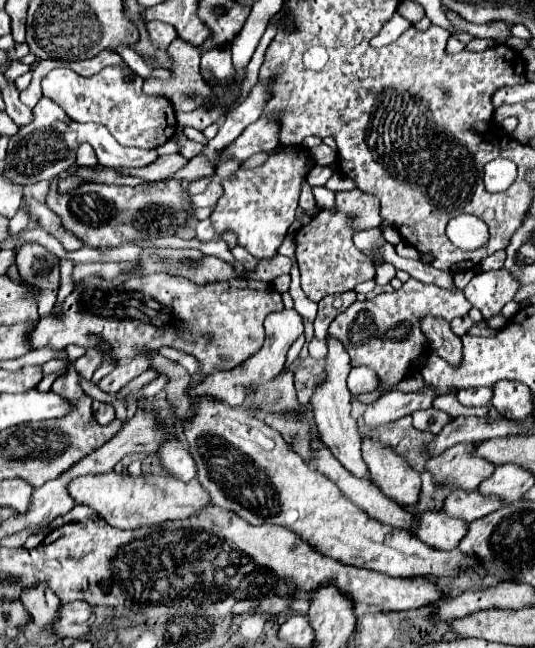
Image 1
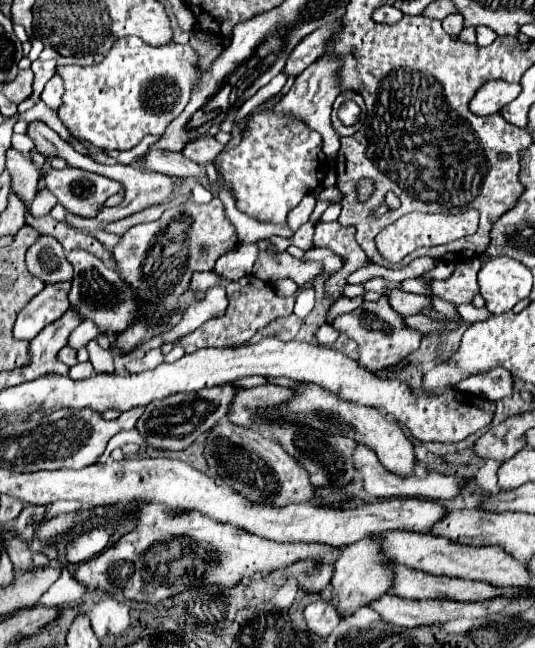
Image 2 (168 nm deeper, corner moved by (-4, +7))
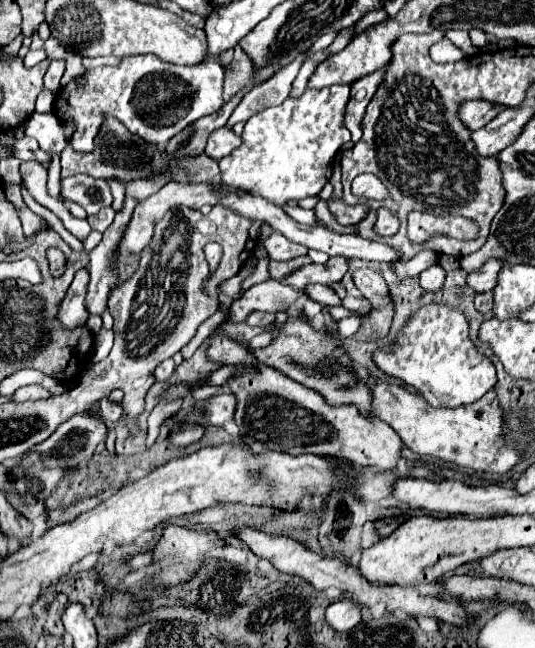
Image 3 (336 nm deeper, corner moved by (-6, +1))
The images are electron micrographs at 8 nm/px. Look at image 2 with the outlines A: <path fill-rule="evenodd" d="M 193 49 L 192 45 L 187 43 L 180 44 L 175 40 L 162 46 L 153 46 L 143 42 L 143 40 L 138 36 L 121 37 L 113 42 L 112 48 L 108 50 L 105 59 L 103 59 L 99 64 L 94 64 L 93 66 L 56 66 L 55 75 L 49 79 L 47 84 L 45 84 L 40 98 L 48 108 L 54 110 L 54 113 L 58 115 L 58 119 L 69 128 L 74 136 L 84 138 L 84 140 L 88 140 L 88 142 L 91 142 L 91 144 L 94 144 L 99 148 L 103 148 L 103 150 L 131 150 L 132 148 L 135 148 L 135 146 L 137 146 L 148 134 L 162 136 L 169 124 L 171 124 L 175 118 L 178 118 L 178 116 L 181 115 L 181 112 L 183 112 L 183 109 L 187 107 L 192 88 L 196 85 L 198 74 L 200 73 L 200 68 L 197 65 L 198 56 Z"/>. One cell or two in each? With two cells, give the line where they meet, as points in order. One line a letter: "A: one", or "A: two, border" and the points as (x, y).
A: two, border (55, 75), (57, 74), (63, 82), (62, 103), (57, 113)

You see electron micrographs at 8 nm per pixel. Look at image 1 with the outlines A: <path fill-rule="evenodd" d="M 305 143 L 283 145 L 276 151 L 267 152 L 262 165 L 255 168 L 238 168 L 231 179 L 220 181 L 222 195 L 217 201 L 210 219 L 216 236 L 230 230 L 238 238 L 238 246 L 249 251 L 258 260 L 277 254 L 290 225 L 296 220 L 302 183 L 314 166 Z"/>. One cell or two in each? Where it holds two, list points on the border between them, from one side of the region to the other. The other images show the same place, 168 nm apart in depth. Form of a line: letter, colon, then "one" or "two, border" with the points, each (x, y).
A: one

